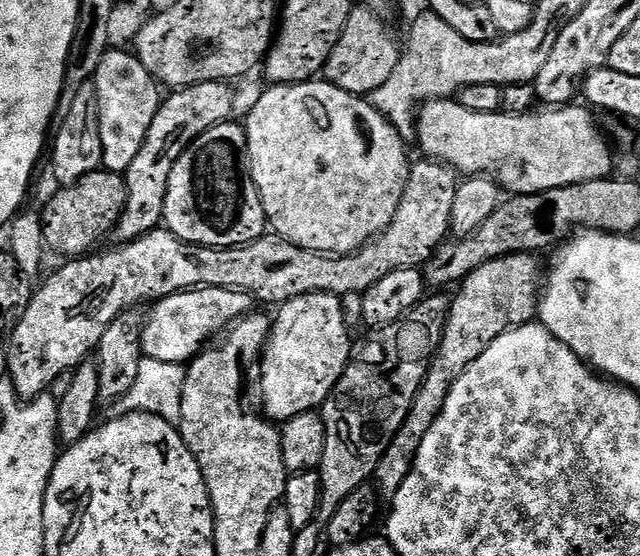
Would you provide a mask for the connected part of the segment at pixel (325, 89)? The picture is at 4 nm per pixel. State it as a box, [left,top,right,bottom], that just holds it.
[244,79,412,255]

